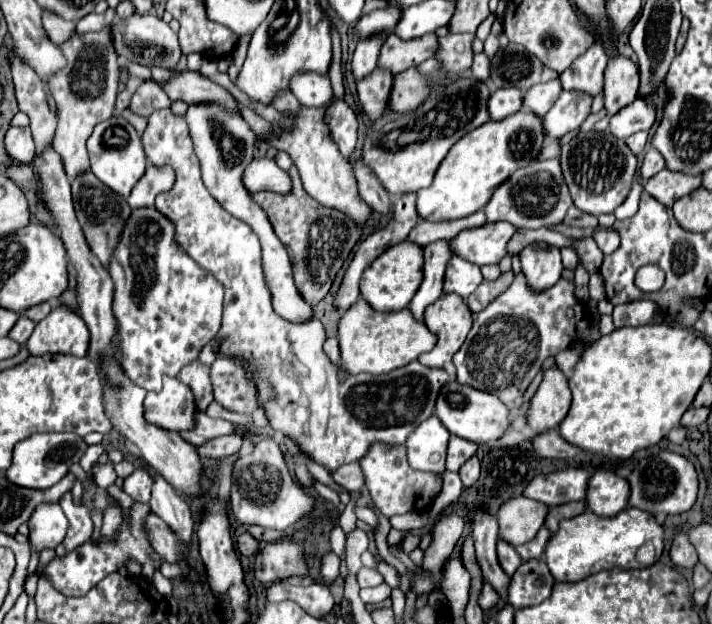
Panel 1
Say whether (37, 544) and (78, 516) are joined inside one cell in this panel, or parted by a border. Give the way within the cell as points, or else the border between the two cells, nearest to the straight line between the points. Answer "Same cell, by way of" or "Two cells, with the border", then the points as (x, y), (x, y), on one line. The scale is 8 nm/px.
Two cells, with the border (55, 549), (63, 542), (64, 536), (68, 531), (68, 519), (65, 517), (59, 504)

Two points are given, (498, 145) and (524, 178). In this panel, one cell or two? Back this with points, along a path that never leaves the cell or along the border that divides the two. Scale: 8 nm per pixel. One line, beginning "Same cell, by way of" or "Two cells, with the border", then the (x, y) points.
Two cells, with the border (483, 210), (501, 183), (509, 179), (515, 171), (527, 167), (529, 163), (535, 162)

